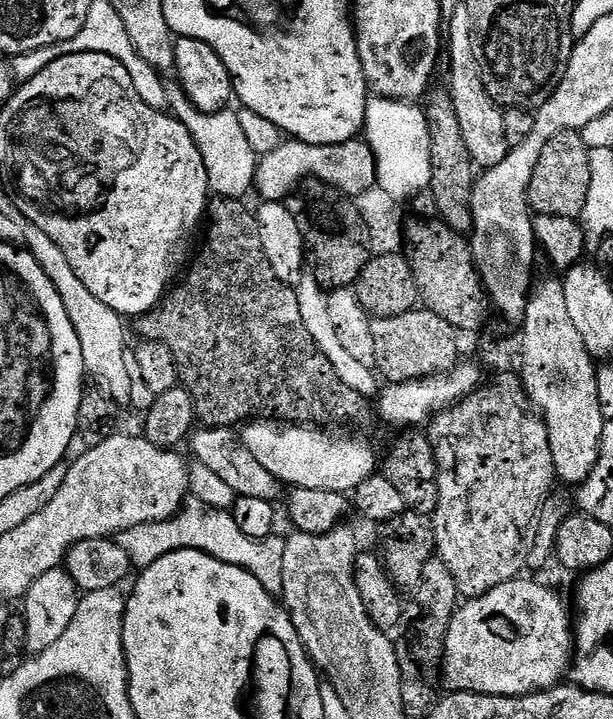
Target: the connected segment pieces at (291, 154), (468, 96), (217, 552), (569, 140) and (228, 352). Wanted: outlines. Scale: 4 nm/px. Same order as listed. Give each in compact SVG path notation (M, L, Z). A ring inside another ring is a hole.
M290 138L283 141L276 150L259 159L254 190L265 202L282 202L309 178L328 184L353 200L365 190L375 187L374 154L368 143L360 138L322 147Z
M456 14L446 24L446 48L452 51L452 69L448 72L448 84L457 111L462 138L468 147L473 165L481 169L493 168L508 153L504 132L503 111L488 97L482 79L482 64L470 46L470 30L467 19ZM453 19L453 20L452 20Z
M193 498L185 499L181 509L169 520L134 526L120 533L118 543L122 550L131 558L137 569L150 567L158 558L171 552L193 548L199 552L210 554L227 564L245 568L266 591L280 594L282 586L282 554L284 553L283 539L252 539L242 534L234 522L231 511L212 508L202 501Z
M579 132L554 134L554 138L550 138L550 142L546 142L546 146L542 150L542 156L538 158L538 164L534 166L534 172L528 186L528 206L533 213L572 220L577 219L582 214L590 183L590 158L588 152L589 149L582 142Z
M216 196L209 203L206 213L208 233L204 236L204 245L201 246L200 253L196 256L196 261L189 266L188 273L184 276L184 281L177 288L176 285L169 287L164 297L160 299L159 304L151 312L146 313L145 316L139 317L135 321L136 332L144 340L157 340L157 345L163 346L172 355L179 371L182 387L189 392L190 398L193 400L195 419L205 429L235 429L237 427L236 424L241 423L240 425L243 425L245 422L252 422L257 418L271 418L275 421L283 421L293 425L331 426L330 424L344 424L347 420L354 419L363 410L364 404L366 404L366 397L356 393L349 386L346 386L341 378L338 378L334 372L334 366L327 361L325 354L320 352L310 334L306 332L296 293L289 285L276 276L273 264L268 261L264 252L263 242L260 240L259 226L256 224L256 217L251 211L248 213L246 204L243 199L232 199L222 196Z

